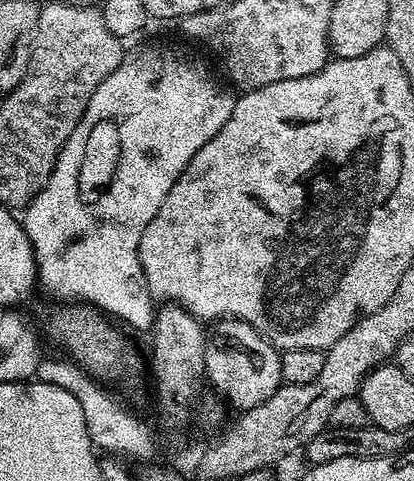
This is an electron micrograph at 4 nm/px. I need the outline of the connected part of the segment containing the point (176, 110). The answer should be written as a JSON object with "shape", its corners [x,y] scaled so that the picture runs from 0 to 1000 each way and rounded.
{"shape":[[[348,98],[341,106],[302,112],[300,129],[237,177],[208,235],[188,252],[179,277],[159,293],[159,301],[145,314],[140,335],[121,360],[121,376],[72,418],[68,428],[53,439],[53,470],[63,493],[77,511],[77,532],[87,536],[87,578],[94,595],[106,597],[106,605],[126,622],[155,622],[145,626],[181,626],[193,634],[220,634],[258,657],[283,655],[290,663],[302,663],[329,688],[365,690],[367,672],[377,663],[379,640],[372,636],[372,624],[362,601],[353,593],[353,576],[343,568],[343,551],[333,534],[333,509],[343,501],[343,484],[362,459],[372,459],[372,443],[391,435],[391,418],[401,418],[401,401],[430,376],[430,368],[449,351],[449,343],[556,252],[556,235],[565,227],[570,206],[551,189],[531,183],[531,173],[517,158],[502,150],[502,139],[483,123],[461,123],[454,114],[432,114],[425,106],[413,106],[406,98]]]}

